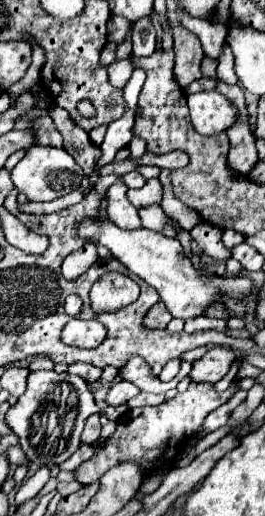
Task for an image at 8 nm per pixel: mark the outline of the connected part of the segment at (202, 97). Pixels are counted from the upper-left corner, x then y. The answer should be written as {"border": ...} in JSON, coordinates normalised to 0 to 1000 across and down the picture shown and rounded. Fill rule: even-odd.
{"border":[[[755,176],[709,184],[725,242],[762,262],[815,262],[898,234],[891,203],[823,176]]]}

